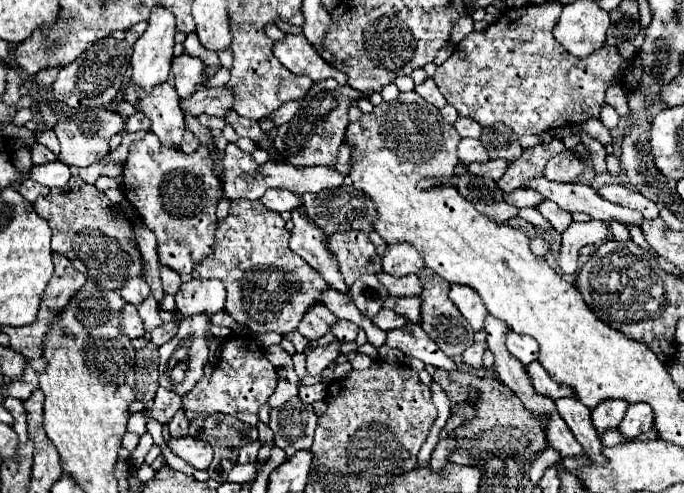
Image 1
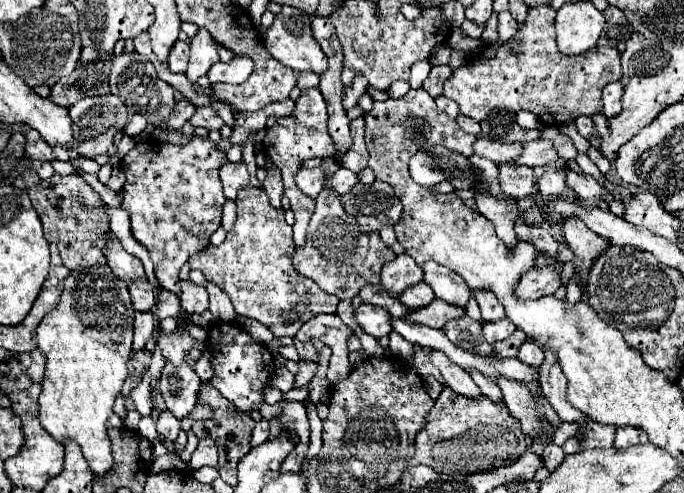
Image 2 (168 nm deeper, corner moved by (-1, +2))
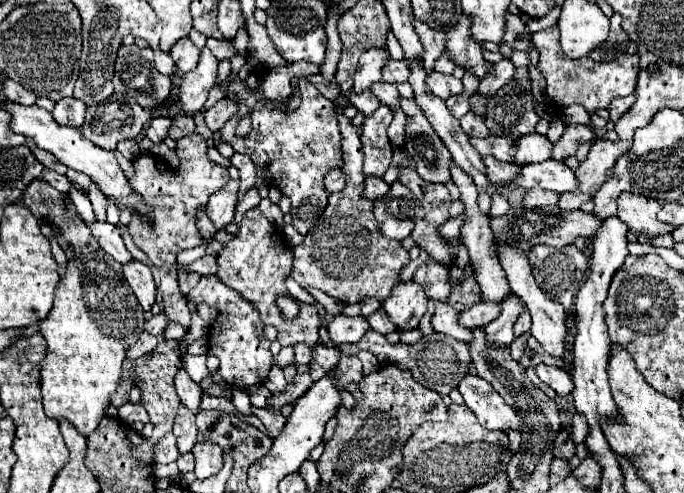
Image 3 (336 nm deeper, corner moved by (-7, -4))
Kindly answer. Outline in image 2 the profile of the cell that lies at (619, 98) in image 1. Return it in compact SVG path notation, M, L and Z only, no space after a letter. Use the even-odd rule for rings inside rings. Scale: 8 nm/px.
M612 82L608 86L604 86L602 90L602 102L604 102L604 114L608 118L614 118L616 114L620 114L620 96L622 96L622 86L620 82Z

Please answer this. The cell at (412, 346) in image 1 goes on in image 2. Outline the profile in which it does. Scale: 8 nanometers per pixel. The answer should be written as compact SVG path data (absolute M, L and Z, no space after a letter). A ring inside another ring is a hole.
M430 350L428 358L440 370L442 378L446 380L446 384L454 392L458 392L462 396L470 396L470 398L474 398L474 396L480 394L480 388L474 384L474 380L470 378L470 374L466 370L462 370L460 366L456 366L452 360L448 360L444 354L440 354L436 350Z

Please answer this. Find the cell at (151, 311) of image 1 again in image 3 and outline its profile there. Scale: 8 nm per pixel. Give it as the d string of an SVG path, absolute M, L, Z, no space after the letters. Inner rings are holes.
M130 260L130 264L124 266L124 276L126 276L132 292L136 294L140 306L146 312L152 310L154 300L156 300L156 286L154 286L154 278L152 278L150 268L138 260Z

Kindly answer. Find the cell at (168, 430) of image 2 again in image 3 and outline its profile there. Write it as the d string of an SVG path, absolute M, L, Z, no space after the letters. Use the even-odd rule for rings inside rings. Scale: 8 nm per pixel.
M172 432L164 434L156 444L154 444L154 462L156 464L170 464L178 460L176 452L176 438Z

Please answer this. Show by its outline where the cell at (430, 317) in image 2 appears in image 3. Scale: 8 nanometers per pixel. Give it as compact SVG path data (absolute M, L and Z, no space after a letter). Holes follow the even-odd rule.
M478 302L474 304L470 310L460 314L460 324L464 328L484 328L486 324L490 324L492 320L498 318L498 312L502 312L502 304L486 304L486 302Z

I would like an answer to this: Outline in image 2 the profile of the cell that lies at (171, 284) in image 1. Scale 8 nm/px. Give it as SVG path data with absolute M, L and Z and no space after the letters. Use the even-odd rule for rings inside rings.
M160 288L156 318L158 318L158 320L164 320L166 316L172 316L172 318L178 318L178 316L180 316L180 300L178 300L178 296L172 294L170 290Z

